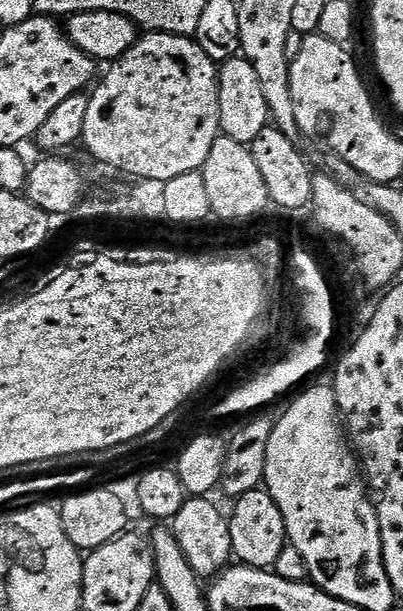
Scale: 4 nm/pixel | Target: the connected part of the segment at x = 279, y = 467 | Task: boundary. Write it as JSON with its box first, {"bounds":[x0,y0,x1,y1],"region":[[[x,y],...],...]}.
{"bounds":[263,386,367,562],"region":[[[317,386],[306,394],[298,393],[296,398],[288,403],[286,410],[289,411],[278,420],[277,424],[275,422],[269,436],[268,446],[265,449],[263,482],[285,517],[285,533],[288,541],[301,542],[301,549],[296,553],[307,562],[311,558],[325,558],[325,542],[313,542],[317,534],[365,534],[365,530],[361,530],[361,522],[357,522],[357,514],[353,514],[353,506],[361,506],[361,495],[367,490],[365,486],[357,490],[357,485],[362,479],[359,477],[358,467],[357,470],[353,467],[355,458],[350,447],[346,443],[346,447],[341,443],[343,430],[339,425],[337,396],[330,387],[328,390],[325,386]]]}

